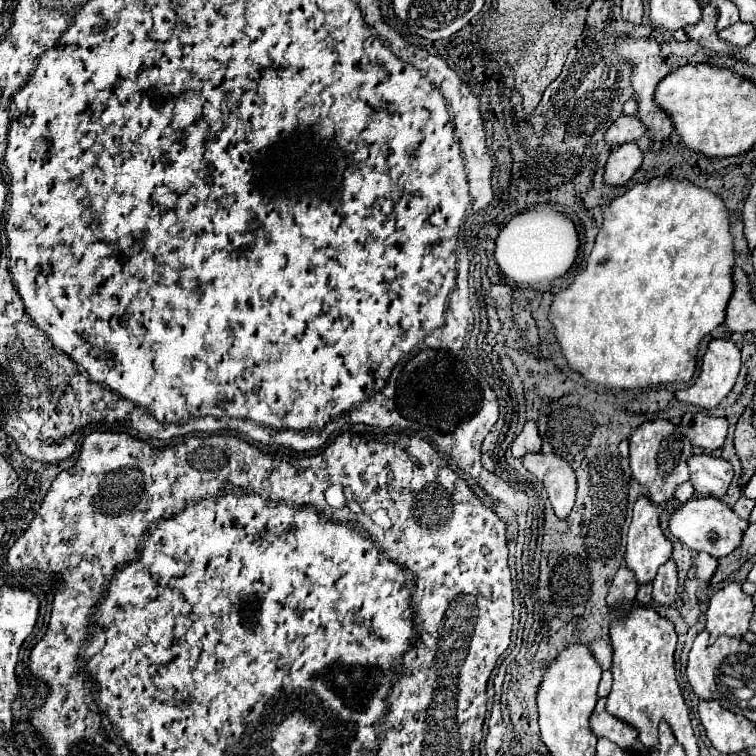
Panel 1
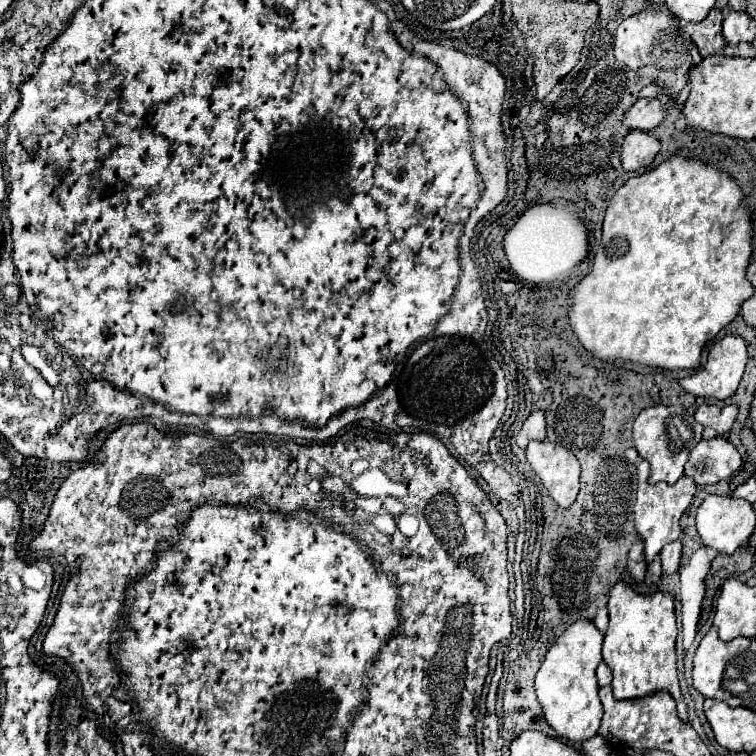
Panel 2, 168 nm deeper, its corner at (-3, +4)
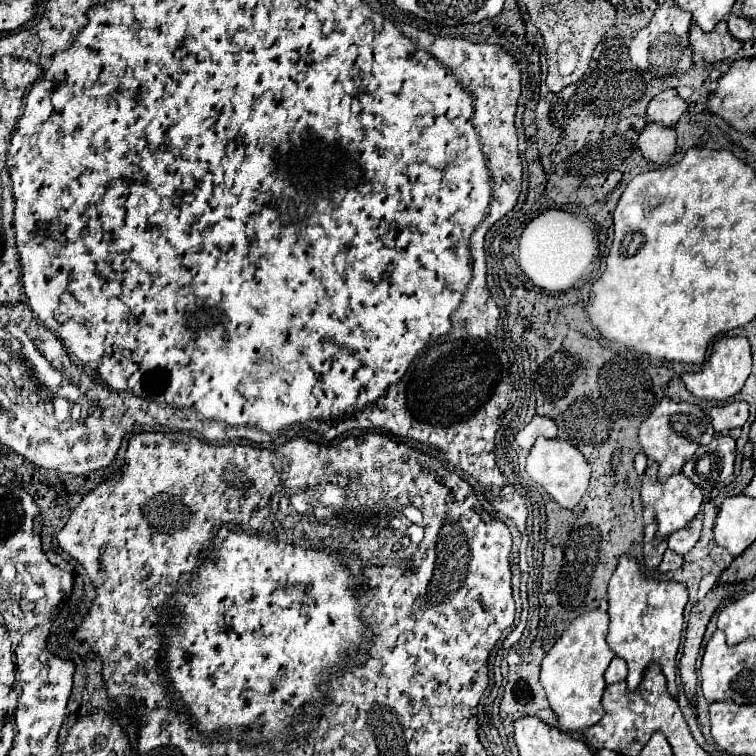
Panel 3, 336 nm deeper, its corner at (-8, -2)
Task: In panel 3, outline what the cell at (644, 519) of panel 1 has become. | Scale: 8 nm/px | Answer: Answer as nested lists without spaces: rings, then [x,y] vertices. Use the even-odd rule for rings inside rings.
[[[647,467],[645,477],[643,477],[643,487],[641,487],[641,499],[643,499],[643,505],[651,505],[655,509],[655,519],[659,527],[657,537],[665,539],[677,529],[685,527],[699,513],[699,507],[703,503],[703,493],[701,493],[701,487],[695,485],[683,473],[677,473],[675,477],[669,477],[667,481],[659,481],[655,479],[655,473],[649,473],[649,467]]]

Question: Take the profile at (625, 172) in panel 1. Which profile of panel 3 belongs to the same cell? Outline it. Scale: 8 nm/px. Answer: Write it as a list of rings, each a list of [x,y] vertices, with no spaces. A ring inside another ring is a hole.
[[[649,123],[639,135],[639,149],[643,157],[655,165],[665,165],[677,147],[677,133],[673,127]]]

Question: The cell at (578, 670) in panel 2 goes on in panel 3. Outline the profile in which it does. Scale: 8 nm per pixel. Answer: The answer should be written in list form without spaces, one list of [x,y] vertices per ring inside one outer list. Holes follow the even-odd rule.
[[[591,609],[575,617],[565,629],[563,639],[555,641],[551,651],[541,661],[541,685],[547,691],[551,709],[559,717],[559,727],[563,731],[581,731],[595,721],[601,721],[603,707],[601,695],[607,687],[605,669],[615,657],[605,641],[609,627],[609,613],[601,609]]]

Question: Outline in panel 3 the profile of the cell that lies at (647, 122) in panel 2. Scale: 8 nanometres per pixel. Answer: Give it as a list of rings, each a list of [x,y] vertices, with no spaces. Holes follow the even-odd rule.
[[[665,89],[655,99],[651,99],[647,107],[647,121],[649,123],[663,123],[665,127],[673,127],[679,117],[685,113],[687,103],[685,99],[677,97],[677,89]]]

